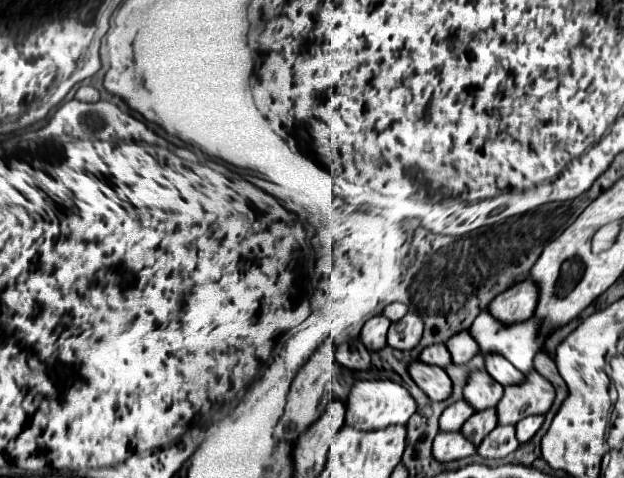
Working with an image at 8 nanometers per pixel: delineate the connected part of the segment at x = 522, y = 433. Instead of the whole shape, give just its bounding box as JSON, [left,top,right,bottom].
[515,415,545,443]

